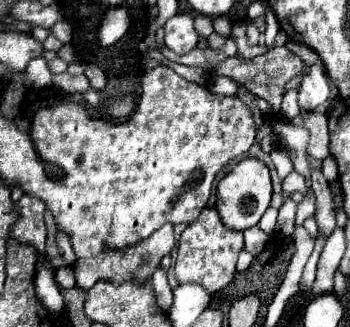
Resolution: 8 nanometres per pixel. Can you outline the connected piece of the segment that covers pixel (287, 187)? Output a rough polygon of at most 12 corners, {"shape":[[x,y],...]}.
{"shape":[[296,171],[284,179],[284,197],[294,191],[306,193],[306,181]]}

